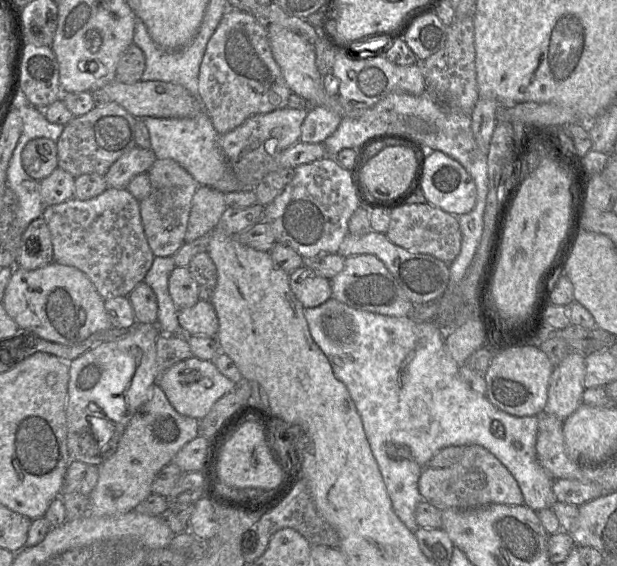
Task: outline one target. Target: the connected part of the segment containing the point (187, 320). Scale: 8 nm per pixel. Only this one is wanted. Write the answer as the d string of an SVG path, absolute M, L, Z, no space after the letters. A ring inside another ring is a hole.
M199 300L193 307L179 310L178 321L185 336L216 338L219 323L210 301Z

